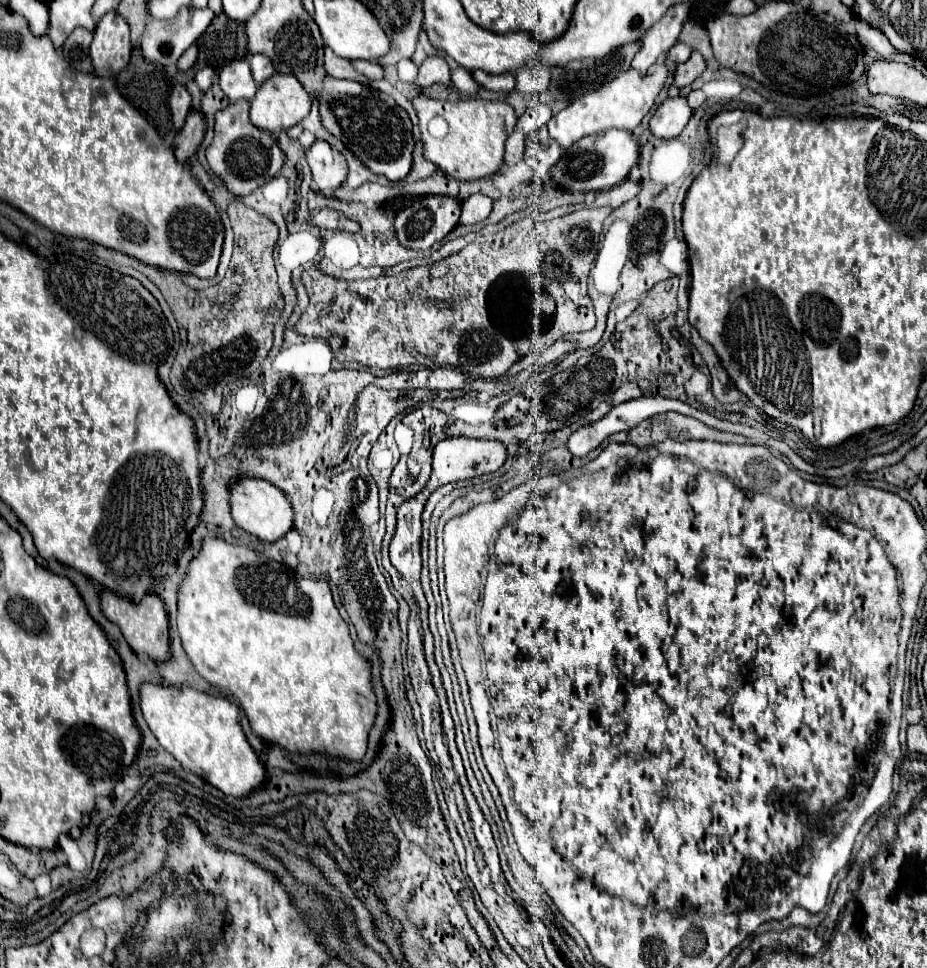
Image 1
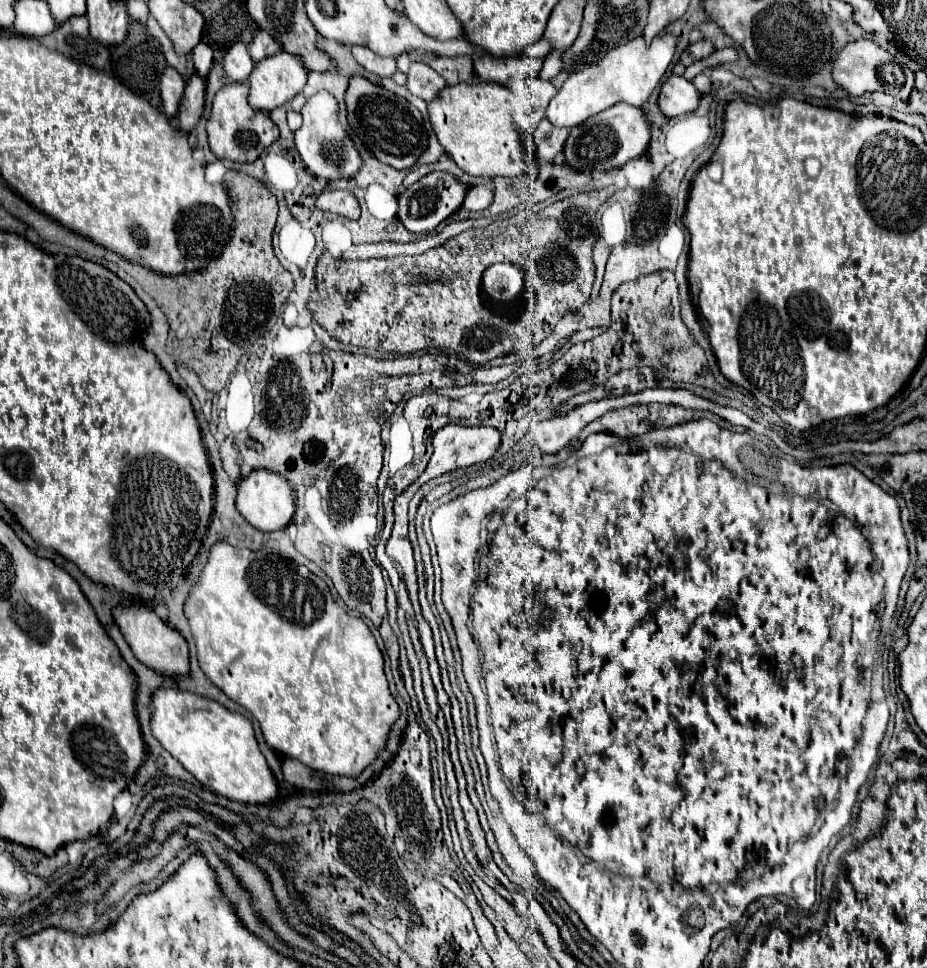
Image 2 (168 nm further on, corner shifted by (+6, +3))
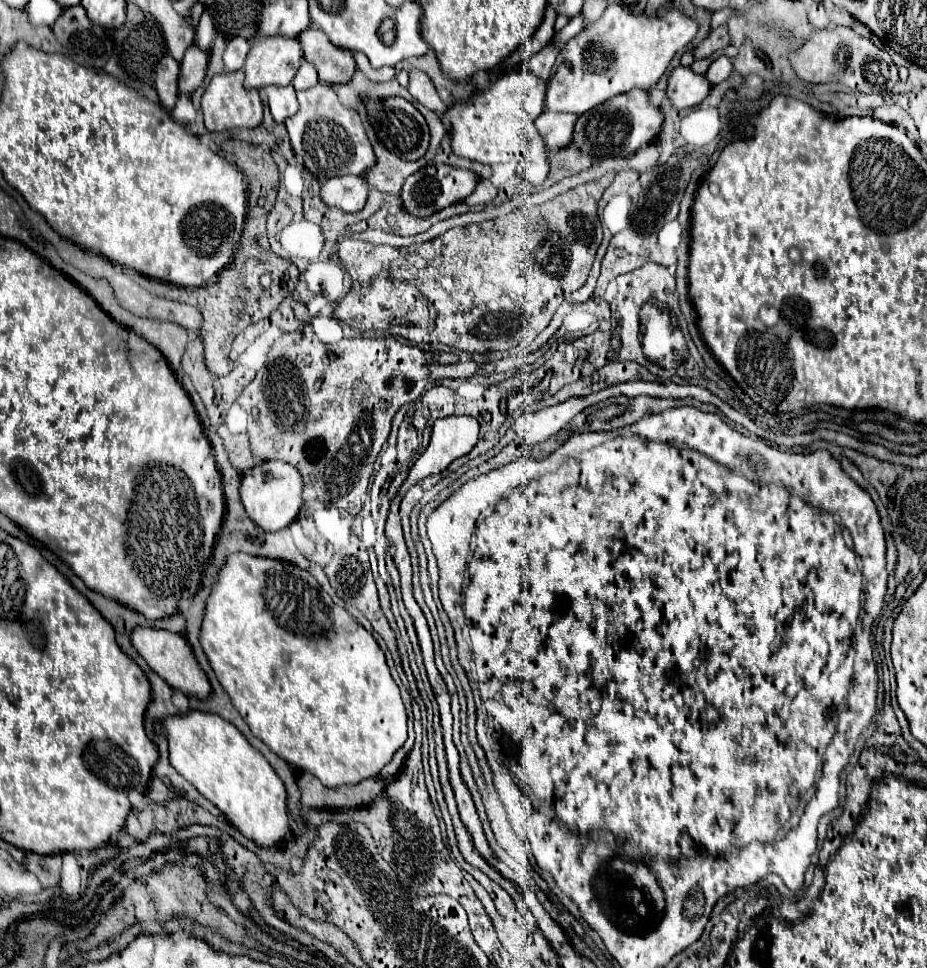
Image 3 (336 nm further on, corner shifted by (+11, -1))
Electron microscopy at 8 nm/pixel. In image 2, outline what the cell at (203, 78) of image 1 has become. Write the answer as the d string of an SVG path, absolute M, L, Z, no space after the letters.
M204 41L200 45L196 45L194 51L192 51L192 61L194 61L196 73L200 73L202 77L206 77L208 71L210 71L210 67L212 67L212 47L206 45Z

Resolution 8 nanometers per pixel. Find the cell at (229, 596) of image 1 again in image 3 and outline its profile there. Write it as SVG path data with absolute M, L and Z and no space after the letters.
M231 553L225 559L225 565L221 567L221 573L217 573L217 581L213 581L213 589L205 601L205 615L201 623L201 635L199 643L203 647L203 653L209 659L211 669L215 671L221 687L229 693L233 705L237 705L239 713L249 723L255 737L265 741L273 753L277 753L281 759L289 761L299 771L313 773L325 787L341 787L347 783L359 783L363 779L369 779L377 775L395 755L395 751L405 743L407 739L407 715L401 701L401 693L397 683L393 681L389 667L385 663L385 655L379 649L373 635L363 629L345 609L337 607L329 593L321 589L321 585L303 569L297 565L277 561L277 559L265 559L265 557L253 557L247 553Z

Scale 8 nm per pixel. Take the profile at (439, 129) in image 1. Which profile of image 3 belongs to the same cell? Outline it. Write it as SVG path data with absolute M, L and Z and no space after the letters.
M529 69L511 71L493 81L493 85L467 101L453 103L441 117L441 123L451 133L453 153L461 159L483 165L511 165L519 177L531 173L531 185L539 187L547 173L547 149L535 129L535 119L543 111L545 85L533 77Z

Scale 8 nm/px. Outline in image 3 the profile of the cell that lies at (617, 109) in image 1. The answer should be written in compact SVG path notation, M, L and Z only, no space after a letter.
M611 5L599 21L583 29L563 49L561 63L547 85L545 111L583 115L595 105L629 89L639 87L649 91L665 73L675 53L683 49L695 33L697 23L677 9L649 19L645 15L625 13L619 5Z

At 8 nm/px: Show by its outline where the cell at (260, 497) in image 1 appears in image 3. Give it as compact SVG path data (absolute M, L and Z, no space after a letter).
M265 461L245 471L241 477L241 503L249 513L249 519L263 531L281 531L297 517L303 505L301 491L303 481L299 471L283 461Z

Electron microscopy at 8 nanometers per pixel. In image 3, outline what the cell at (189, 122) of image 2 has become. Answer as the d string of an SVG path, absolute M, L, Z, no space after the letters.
M195 45L187 49L185 59L181 63L181 75L179 75L179 95L191 97L197 87L201 85L203 77L205 77L205 69L207 69L207 53L199 51Z

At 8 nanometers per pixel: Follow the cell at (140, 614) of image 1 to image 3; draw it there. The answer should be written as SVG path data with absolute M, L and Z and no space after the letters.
M137 627L131 633L131 643L137 649L137 653L147 661L147 665L163 679L167 681L173 689L183 691L185 695L195 695L205 699L211 689L209 689L209 681L205 677L205 673L201 671L201 667L197 665L191 647L187 645L185 637L179 633L171 633L167 629L147 629L147 627Z

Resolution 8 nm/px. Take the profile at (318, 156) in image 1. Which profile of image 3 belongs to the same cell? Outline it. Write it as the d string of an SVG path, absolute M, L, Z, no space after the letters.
M317 83L307 91L297 93L299 111L285 121L291 137L291 147L303 165L321 181L343 175L363 175L375 163L373 149L367 141L359 115L343 107L337 95L325 83Z

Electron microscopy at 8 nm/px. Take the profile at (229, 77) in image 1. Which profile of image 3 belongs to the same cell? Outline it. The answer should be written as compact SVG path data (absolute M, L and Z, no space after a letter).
M233 37L227 43L227 49L223 53L223 63L225 63L225 71L241 71L245 65L245 57L249 53L251 45L247 39L243 37Z

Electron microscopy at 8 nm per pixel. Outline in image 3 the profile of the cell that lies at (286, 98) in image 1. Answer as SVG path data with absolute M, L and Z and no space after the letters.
M255 37L245 63L245 89L265 89L269 85L291 85L299 71L303 51L297 39Z

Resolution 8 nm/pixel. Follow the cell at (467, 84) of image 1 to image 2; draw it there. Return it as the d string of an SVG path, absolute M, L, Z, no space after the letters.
M554 51L550 57L546 57L546 61L544 61L544 67L542 67L542 71L540 71L540 75L542 77L546 77L546 79L552 79L556 73L560 73L562 71L562 65L564 65L564 61L562 61L562 53L564 51Z

